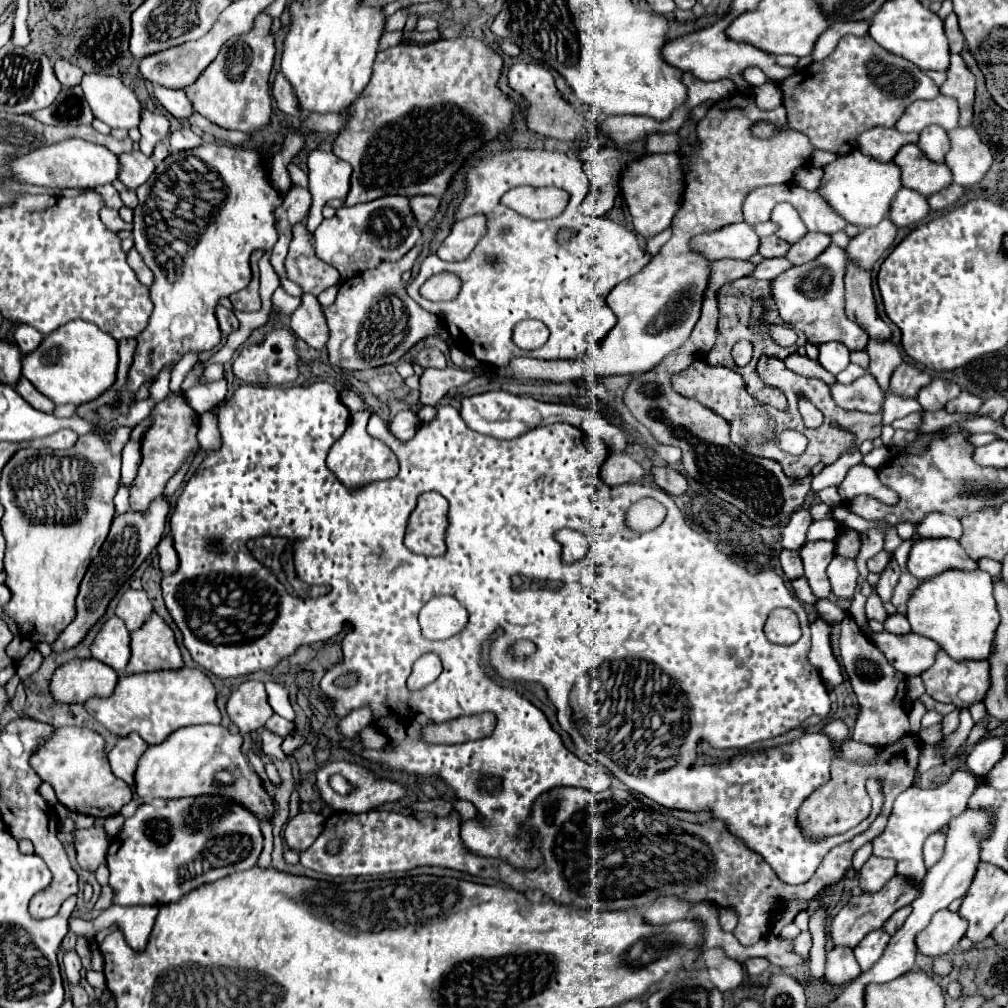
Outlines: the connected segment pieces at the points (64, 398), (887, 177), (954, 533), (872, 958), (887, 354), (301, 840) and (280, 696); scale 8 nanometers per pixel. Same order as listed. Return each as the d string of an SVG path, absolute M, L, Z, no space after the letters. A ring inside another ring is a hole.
M74 320L48 334L38 350L22 356L22 376L54 404L84 404L106 392L116 380L118 342L96 324Z
M854 150L852 154L838 156L836 162L822 168L824 176L820 182L820 196L840 214L848 224L868 228L880 224L888 210L890 202L894 200L896 192L900 190L900 168L892 162L878 162L870 156L864 156L860 150Z
M932 514L932 516L926 516L918 526L916 526L916 534L920 538L960 538L960 532L962 526L960 526L960 520L958 518L952 518L952 516L944 516L944 514Z
M880 928L880 930L872 930L872 934L868 934L868 938L864 938L864 942L860 942L854 948L854 956L864 972L880 960L888 942L890 942L890 936L884 934L884 928Z
M870 340L866 346L866 352L870 354L868 372L876 378L884 394L888 394L892 370L896 370L896 366L900 366L902 362L898 348L890 340Z
M310 812L310 814L294 816L288 822L286 832L284 832L284 838L286 838L286 844L290 846L290 850L298 850L298 852L308 850L312 846L312 842L320 836L322 824L324 824L322 814Z
M266 682L266 692L268 692L268 698L270 698L270 706L276 714L280 714L282 718L286 720L296 720L296 714L288 702L288 692L284 690L284 686L280 684L274 684L274 682Z

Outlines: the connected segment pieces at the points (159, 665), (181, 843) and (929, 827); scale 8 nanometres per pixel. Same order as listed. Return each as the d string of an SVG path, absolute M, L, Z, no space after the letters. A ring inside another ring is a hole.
M150 614L148 622L130 634L130 662L126 666L128 674L182 668L182 656L174 640L174 632L164 622L160 614Z
M220 794L144 800L108 848L110 886L120 906L164 906L190 890L256 866L264 836L252 810Z
M956 770L950 776L950 780L946 784L940 784L938 788L930 788L930 790L924 790L918 786L908 788L896 798L884 832L872 842L874 856L894 858L898 862L898 874L908 876L916 882L922 882L926 874L926 866L922 858L924 840L930 834L942 830L954 814L960 814L966 808L968 798L972 796L974 790L976 790L976 776L972 776L966 770Z

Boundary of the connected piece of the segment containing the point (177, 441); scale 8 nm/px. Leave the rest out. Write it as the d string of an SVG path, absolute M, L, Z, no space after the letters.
M170 392L162 402L156 402L152 412L152 426L146 430L142 438L142 464L134 478L134 486L130 490L130 508L146 510L148 504L158 498L166 482L178 472L182 462L188 458L192 450L198 450L196 432L198 432L198 414L186 404L182 392Z

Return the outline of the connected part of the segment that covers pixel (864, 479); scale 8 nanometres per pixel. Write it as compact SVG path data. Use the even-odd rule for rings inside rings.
M858 464L858 466L848 470L844 482L838 486L838 494L844 500L850 500L858 494L870 494L870 496L876 496L878 500L884 500L886 504L896 504L898 502L898 496L890 488L880 484L874 468L868 468L864 464Z

